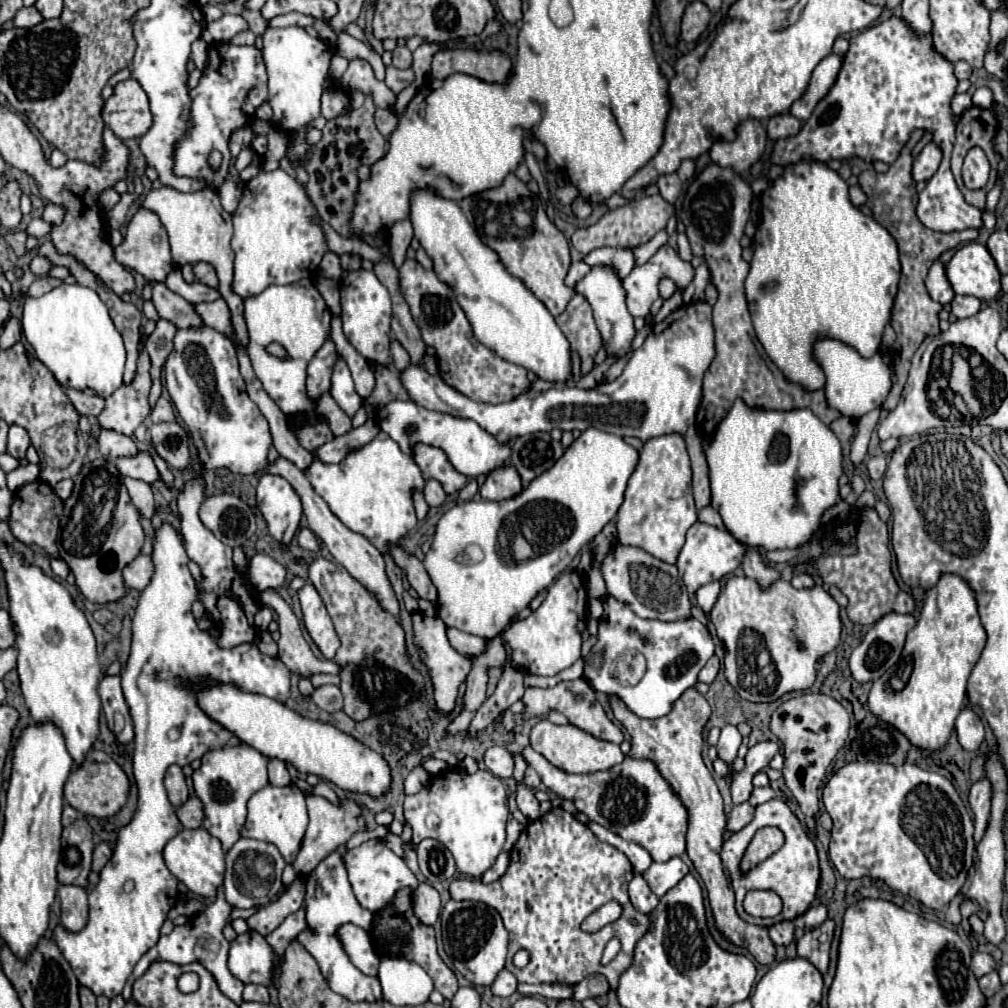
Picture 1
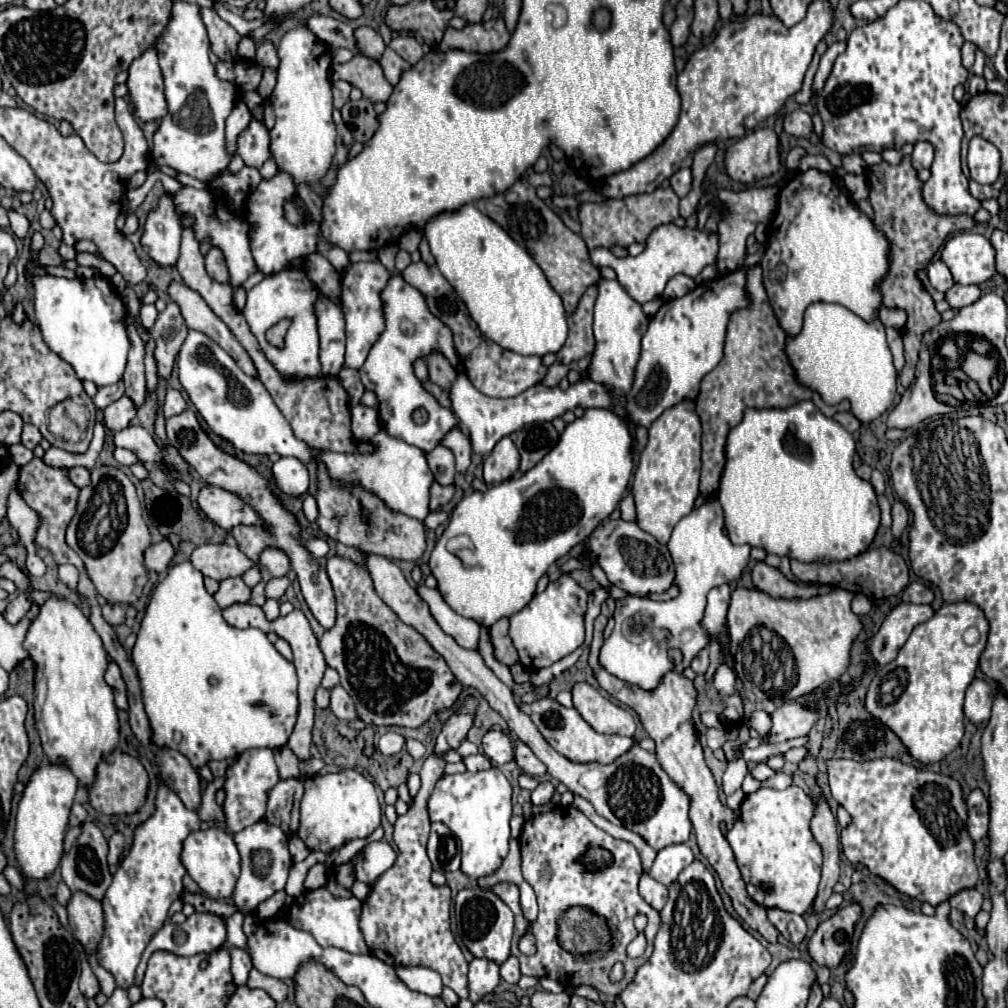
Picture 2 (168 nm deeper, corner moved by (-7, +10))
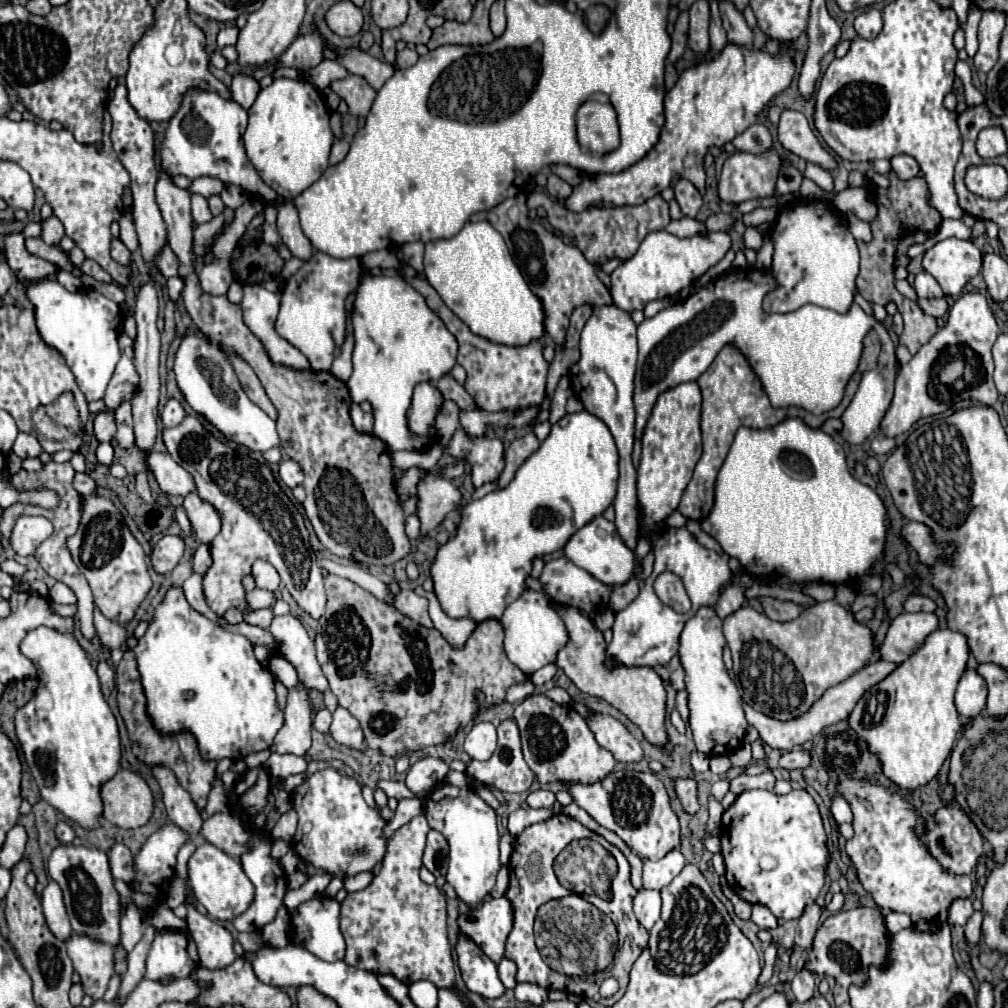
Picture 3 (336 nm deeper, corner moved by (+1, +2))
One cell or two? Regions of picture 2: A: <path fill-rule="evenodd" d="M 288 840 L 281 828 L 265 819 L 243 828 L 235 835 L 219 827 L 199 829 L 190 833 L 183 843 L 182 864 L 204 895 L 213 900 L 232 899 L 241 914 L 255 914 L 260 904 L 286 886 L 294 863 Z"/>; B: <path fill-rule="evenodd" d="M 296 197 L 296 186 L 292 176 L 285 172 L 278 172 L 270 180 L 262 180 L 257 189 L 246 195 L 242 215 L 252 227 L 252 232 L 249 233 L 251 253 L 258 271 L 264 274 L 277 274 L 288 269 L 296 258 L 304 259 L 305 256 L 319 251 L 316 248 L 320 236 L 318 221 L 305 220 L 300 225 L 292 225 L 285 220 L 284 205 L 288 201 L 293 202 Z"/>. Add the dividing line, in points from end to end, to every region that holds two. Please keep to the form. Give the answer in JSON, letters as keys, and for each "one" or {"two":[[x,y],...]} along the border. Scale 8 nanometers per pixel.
{"A":{"two":[[233,835],[232,838],[240,857],[240,871],[236,879],[232,898]]},"B":"one"}

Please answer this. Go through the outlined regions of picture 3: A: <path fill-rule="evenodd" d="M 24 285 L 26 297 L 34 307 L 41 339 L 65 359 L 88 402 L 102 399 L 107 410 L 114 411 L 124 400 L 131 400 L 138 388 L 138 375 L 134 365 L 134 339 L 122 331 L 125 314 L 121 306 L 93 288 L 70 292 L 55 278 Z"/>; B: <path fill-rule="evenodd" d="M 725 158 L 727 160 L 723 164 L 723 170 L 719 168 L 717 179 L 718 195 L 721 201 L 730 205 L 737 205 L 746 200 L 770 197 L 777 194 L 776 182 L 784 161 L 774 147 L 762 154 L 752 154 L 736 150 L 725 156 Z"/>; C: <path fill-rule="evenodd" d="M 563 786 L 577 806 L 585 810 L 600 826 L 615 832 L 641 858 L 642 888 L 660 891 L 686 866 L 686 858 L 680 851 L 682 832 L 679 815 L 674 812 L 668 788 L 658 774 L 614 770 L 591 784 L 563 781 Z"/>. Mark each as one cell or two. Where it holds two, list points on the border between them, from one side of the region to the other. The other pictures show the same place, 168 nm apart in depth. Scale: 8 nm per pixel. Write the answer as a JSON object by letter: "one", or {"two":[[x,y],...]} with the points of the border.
{"A":{"two":[[122,331],[117,337],[119,359],[106,385],[102,398]]},"B":"one","C":{"two":[[679,849],[673,849],[662,857],[647,859],[643,862]]}}

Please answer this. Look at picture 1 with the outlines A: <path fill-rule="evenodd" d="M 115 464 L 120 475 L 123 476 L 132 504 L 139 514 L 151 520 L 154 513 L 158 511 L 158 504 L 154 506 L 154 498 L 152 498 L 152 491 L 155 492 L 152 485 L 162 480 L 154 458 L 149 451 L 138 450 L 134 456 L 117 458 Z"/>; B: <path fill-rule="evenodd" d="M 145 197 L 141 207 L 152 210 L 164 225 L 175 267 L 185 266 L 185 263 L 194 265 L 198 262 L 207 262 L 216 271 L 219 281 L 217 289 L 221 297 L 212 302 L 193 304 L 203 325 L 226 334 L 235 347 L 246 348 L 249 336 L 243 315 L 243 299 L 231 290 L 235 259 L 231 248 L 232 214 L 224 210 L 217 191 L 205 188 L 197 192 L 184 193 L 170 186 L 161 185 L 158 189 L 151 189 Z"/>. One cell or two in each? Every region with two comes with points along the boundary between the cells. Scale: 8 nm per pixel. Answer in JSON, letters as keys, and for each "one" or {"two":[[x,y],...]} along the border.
{"A":{"two":[[123,477],[128,476],[142,479],[151,486]]},"B":{"two":[[221,296],[229,310],[231,339]]}}

